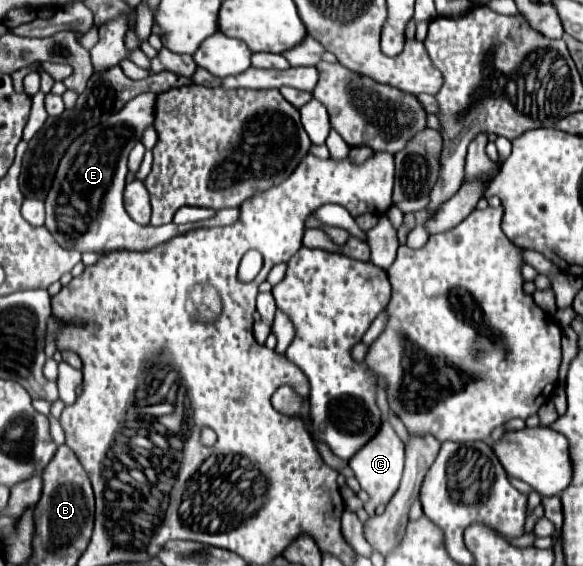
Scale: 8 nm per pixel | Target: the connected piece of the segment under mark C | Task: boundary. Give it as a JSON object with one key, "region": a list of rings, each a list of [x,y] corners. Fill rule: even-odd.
{"region":[[[385,420],[385,426],[381,426],[381,434],[377,434],[377,438],[373,438],[373,442],[369,442],[369,446],[365,446],[365,450],[361,450],[361,454],[355,454],[353,474],[359,480],[361,488],[369,494],[369,502],[365,502],[365,510],[369,514],[373,514],[377,506],[389,504],[389,500],[393,498],[393,494],[397,492],[397,488],[401,484],[403,442],[397,436],[397,432],[391,426],[387,426],[387,420]]]}

